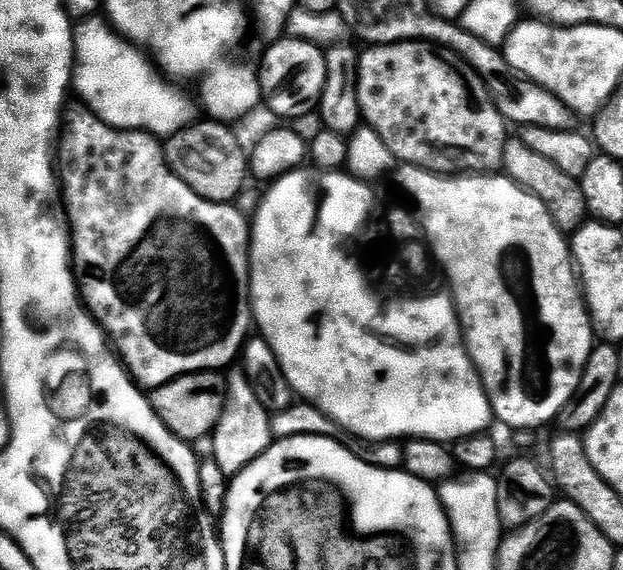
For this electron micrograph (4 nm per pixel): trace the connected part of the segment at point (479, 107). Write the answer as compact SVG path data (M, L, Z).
M402 41L396 45L372 45L362 50L359 58L359 111L362 120L370 125L381 139L385 139L385 144L389 146L389 151L393 151L396 162L404 165L419 165L423 169L430 169L432 173L442 173L444 175L495 175L502 170L505 147L509 140L508 122L497 111L485 83L455 53L448 49L440 49L425 41Z

